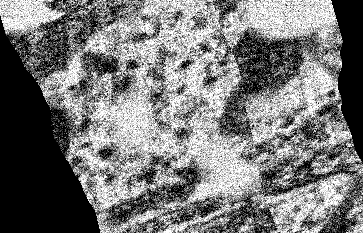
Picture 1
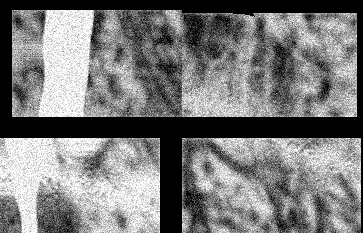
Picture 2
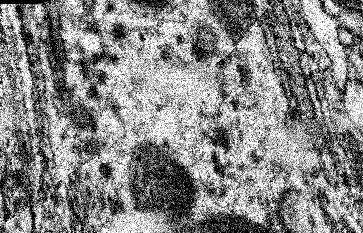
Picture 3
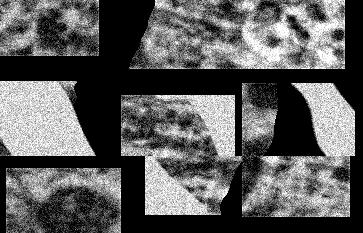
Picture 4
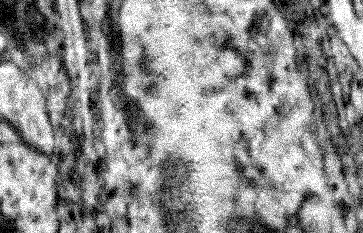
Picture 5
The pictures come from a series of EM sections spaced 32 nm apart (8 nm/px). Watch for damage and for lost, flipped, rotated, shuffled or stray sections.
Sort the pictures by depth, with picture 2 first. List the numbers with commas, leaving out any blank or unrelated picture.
2, 4, 3, 5, 1

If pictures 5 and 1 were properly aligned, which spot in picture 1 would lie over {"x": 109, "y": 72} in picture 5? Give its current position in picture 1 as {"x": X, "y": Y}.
{"x": 162, "y": 206}

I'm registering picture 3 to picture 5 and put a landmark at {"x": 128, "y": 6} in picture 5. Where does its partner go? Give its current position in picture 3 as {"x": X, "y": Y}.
{"x": 67, "y": 10}

